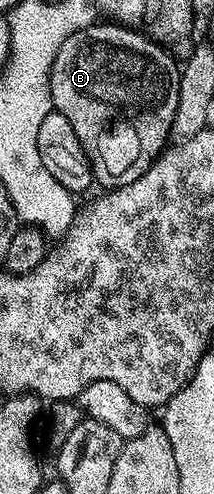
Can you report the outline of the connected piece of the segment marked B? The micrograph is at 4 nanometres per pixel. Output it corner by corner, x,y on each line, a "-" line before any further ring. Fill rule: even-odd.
119,23
99,24
86,25
61,43
51,68
51,104
54,112
69,119
69,127
73,127
91,163
92,178
108,191
141,178
163,153
171,137
173,115
177,115
181,69
158,40
142,37
139,31

